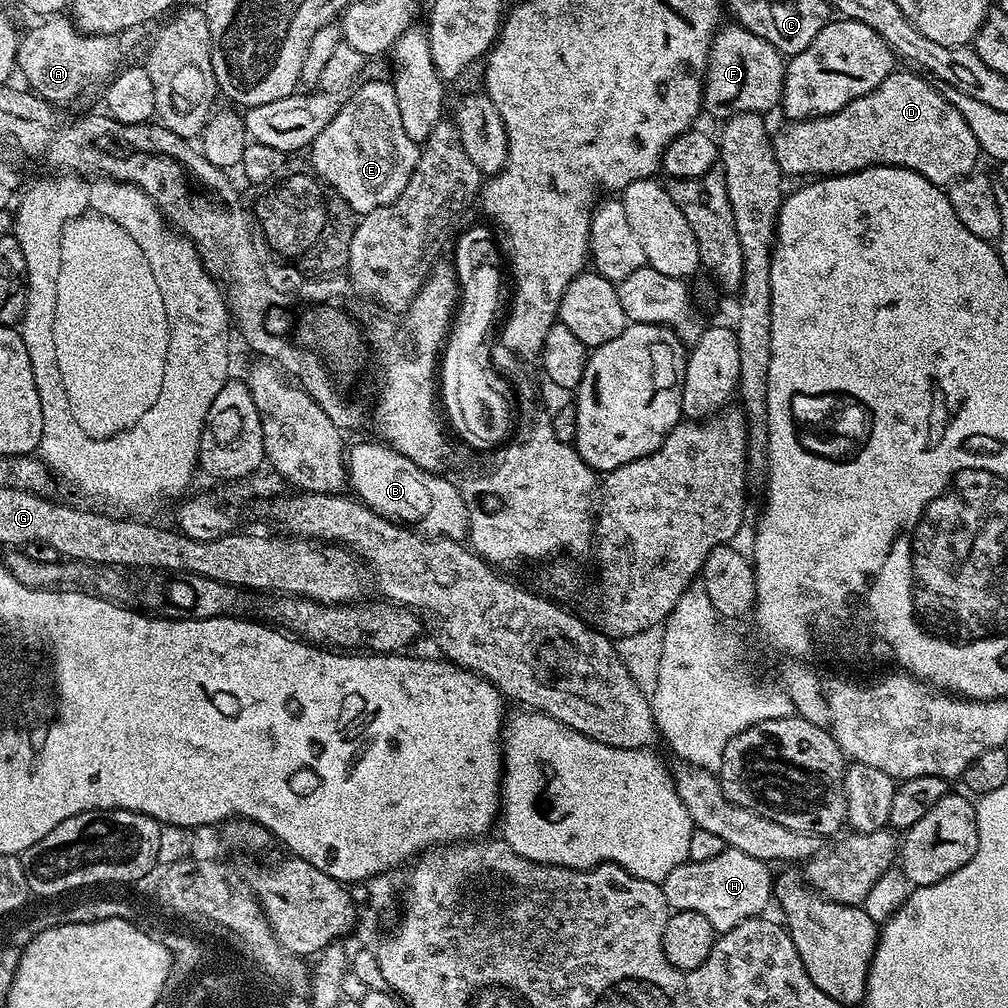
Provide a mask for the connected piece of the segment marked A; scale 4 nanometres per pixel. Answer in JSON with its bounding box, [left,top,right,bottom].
[16,18,120,106]

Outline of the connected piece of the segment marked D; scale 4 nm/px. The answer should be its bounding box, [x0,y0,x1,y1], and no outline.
[771,70,982,186]

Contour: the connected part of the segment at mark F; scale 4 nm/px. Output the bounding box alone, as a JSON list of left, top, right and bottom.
[704,22,785,117]

